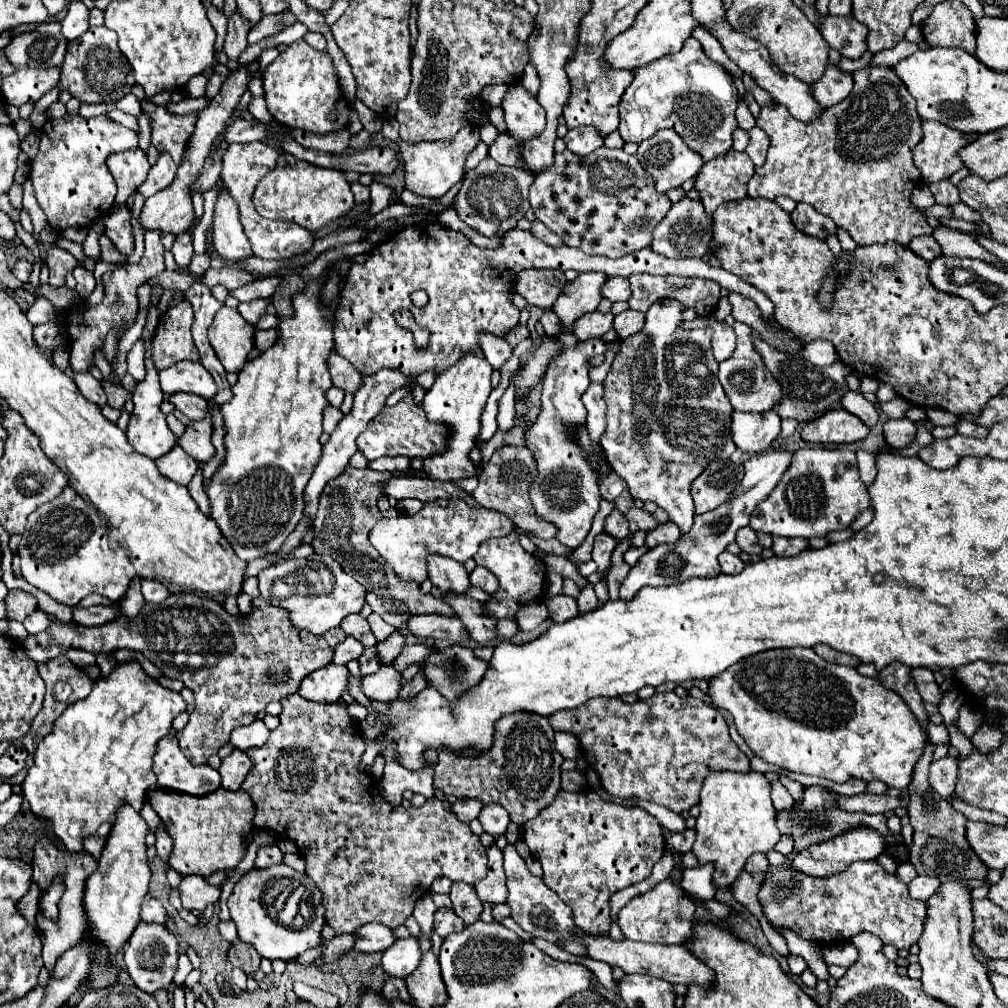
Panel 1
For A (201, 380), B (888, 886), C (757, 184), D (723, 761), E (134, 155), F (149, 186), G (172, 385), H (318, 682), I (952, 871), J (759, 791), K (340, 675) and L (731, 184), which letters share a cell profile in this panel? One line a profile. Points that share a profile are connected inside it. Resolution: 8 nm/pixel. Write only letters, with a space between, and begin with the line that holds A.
A G
B
C
D
E
F
H K
I
J
L

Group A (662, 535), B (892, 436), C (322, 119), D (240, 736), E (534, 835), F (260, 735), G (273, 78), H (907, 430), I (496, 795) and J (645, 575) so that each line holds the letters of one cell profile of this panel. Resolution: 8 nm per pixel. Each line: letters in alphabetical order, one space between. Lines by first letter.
A
B H
C G
D F
E
I
J

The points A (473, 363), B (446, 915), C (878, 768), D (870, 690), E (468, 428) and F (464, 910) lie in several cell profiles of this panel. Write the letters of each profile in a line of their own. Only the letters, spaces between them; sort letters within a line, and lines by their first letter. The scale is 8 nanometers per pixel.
A E
B
C D
F

